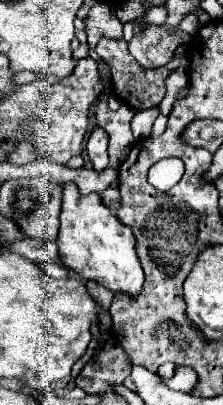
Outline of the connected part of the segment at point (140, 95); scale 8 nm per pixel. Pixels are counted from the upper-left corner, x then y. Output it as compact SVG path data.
M101 39L97 49L95 49L101 59L105 63L109 63L111 67L111 75L113 75L113 93L117 95L117 99L131 107L133 111L141 111L141 109L149 109L161 103L161 99L165 97L165 79L177 69L177 67L185 67L187 65L187 57L173 57L167 65L157 67L157 69L145 69L141 67L135 57L127 51L127 41L111 41L111 39Z

